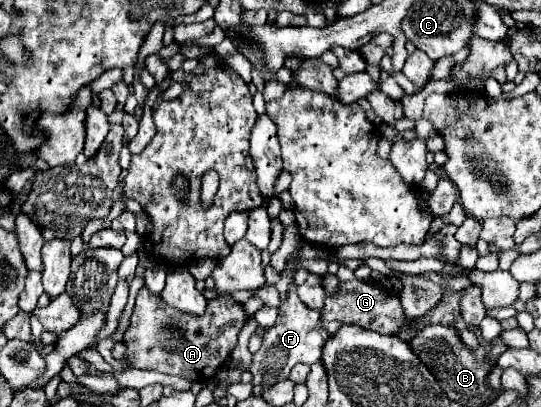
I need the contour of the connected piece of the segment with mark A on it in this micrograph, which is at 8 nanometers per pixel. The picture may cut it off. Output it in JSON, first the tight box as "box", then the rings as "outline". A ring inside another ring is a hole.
{"box":[123,287,249,381],"outline":[[[143,287],[137,295],[131,323],[123,335],[127,345],[125,357],[137,369],[155,369],[167,375],[181,375],[189,381],[211,379],[229,359],[247,319],[249,315],[243,305],[231,295],[215,297],[207,303],[203,315],[191,315],[167,307],[161,297],[151,295],[149,289]]]}

